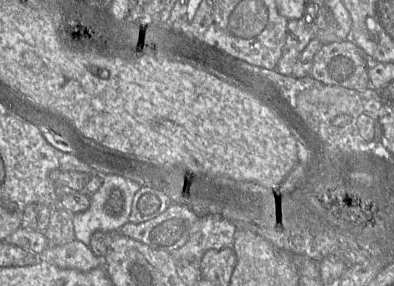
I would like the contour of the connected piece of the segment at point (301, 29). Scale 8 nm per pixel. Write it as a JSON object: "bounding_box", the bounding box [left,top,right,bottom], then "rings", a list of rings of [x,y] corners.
{"bounding_box":[276,16,317,76],"rings":[[[304,16],[288,20],[286,41],[276,71],[285,76],[291,75],[301,53],[316,35],[317,25],[315,22],[308,23]]]}

